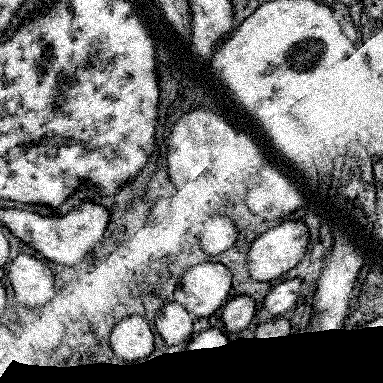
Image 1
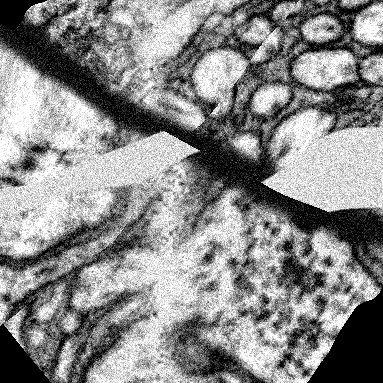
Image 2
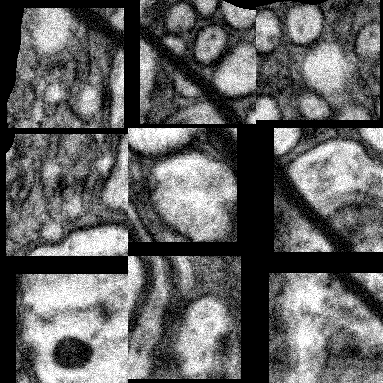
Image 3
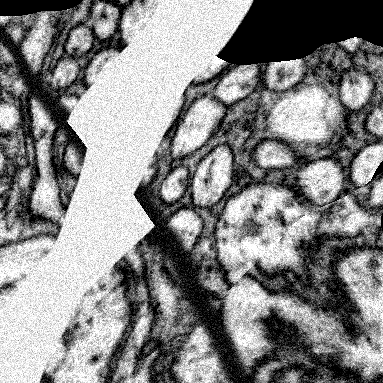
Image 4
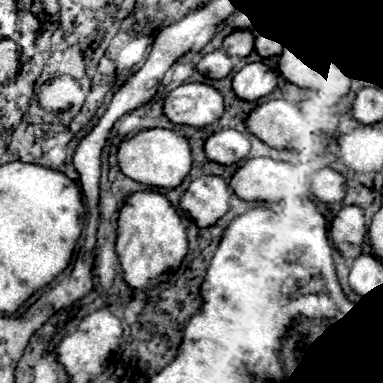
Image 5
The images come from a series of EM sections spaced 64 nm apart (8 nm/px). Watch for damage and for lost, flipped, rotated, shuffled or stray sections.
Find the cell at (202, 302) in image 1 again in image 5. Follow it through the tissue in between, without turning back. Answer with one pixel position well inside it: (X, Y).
(279, 125)

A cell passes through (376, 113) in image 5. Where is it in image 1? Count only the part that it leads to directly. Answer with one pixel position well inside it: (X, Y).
(132, 339)

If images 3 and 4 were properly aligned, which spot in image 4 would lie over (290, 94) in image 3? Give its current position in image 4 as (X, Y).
(245, 138)

